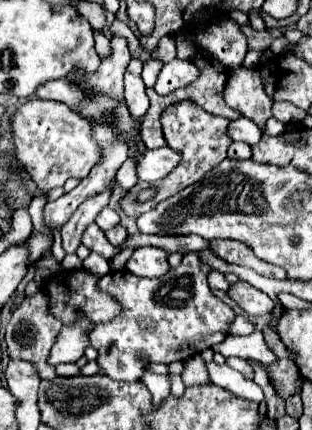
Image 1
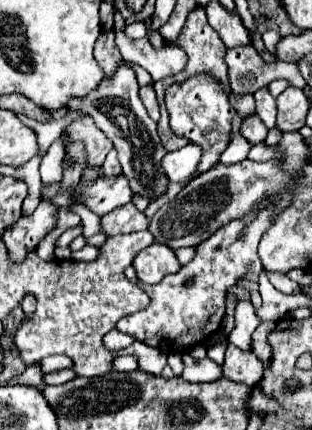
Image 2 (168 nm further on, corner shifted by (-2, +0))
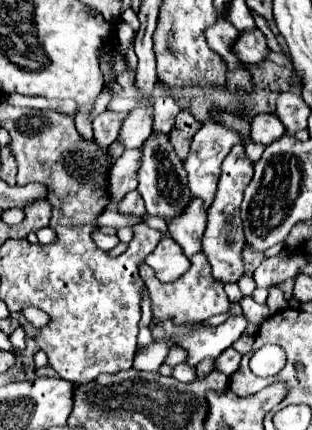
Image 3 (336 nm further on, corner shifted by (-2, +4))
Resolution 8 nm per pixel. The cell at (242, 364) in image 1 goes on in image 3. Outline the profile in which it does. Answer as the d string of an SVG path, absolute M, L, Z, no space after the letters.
M226 348L226 352L222 352L222 356L218 356L216 360L216 370L220 370L226 376L232 376L238 370L240 360L242 360L242 354L238 354L234 348Z

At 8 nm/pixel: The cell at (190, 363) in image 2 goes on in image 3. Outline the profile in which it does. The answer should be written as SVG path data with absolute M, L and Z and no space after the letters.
M182 362L182 364L174 366L172 378L176 378L178 382L194 382L194 368L188 366L186 362Z

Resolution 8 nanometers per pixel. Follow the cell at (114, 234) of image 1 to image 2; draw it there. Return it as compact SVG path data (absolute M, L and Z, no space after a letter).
M124 204L122 208L116 208L114 212L102 216L102 232L106 236L116 236L116 234L132 234L136 230L146 230L148 218L136 210L136 206Z

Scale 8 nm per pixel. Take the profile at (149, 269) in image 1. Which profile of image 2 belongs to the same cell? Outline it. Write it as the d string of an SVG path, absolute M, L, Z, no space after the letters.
M158 242L138 252L132 266L144 284L158 284L164 276L180 270L180 262L176 260L176 254Z

